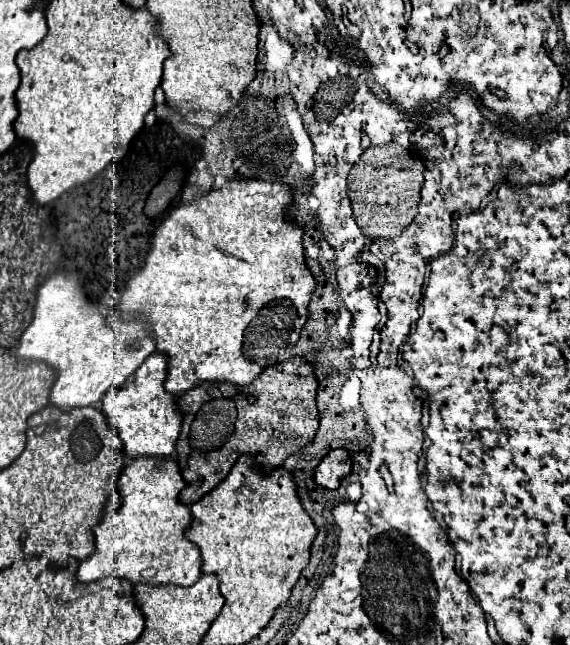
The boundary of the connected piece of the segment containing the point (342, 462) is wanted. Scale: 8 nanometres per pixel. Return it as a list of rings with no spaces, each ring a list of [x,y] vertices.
[[[346,450],[328,452],[322,462],[316,466],[314,482],[326,490],[336,490],[340,486],[340,478],[344,478],[352,468],[352,458]]]

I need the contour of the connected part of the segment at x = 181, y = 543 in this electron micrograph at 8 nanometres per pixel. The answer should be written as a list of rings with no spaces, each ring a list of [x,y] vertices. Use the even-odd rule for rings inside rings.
[[[138,458],[130,462],[116,482],[118,494],[122,498],[122,504],[106,512],[102,520],[94,526],[94,554],[84,560],[76,570],[76,582],[78,584],[90,584],[96,580],[102,580],[106,576],[120,576],[124,580],[130,580],[132,584],[145,582],[152,586],[160,584],[176,584],[176,586],[194,586],[198,578],[202,576],[200,566],[202,558],[198,548],[184,538],[184,530],[190,524],[190,510],[186,506],[180,506],[178,494],[186,486],[186,482],[180,478],[180,470],[176,470],[176,460],[154,460],[154,458]]]

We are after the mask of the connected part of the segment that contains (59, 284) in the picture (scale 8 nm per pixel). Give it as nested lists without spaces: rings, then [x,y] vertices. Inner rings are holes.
[[[58,272],[58,274],[50,276],[38,290],[34,320],[24,330],[24,334],[20,336],[20,342],[18,342],[18,348],[16,348],[16,360],[20,364],[44,362],[56,372],[56,378],[54,378],[54,384],[52,384],[52,390],[50,390],[50,404],[58,406],[62,412],[72,412],[74,406],[78,406],[78,408],[98,406],[102,396],[106,394],[106,390],[110,390],[112,386],[124,384],[124,380],[156,350],[154,340],[150,338],[150,332],[144,324],[122,324],[122,322],[118,322],[118,324],[110,326],[106,322],[106,314],[108,312],[102,310],[100,304],[88,302],[76,274]]]

